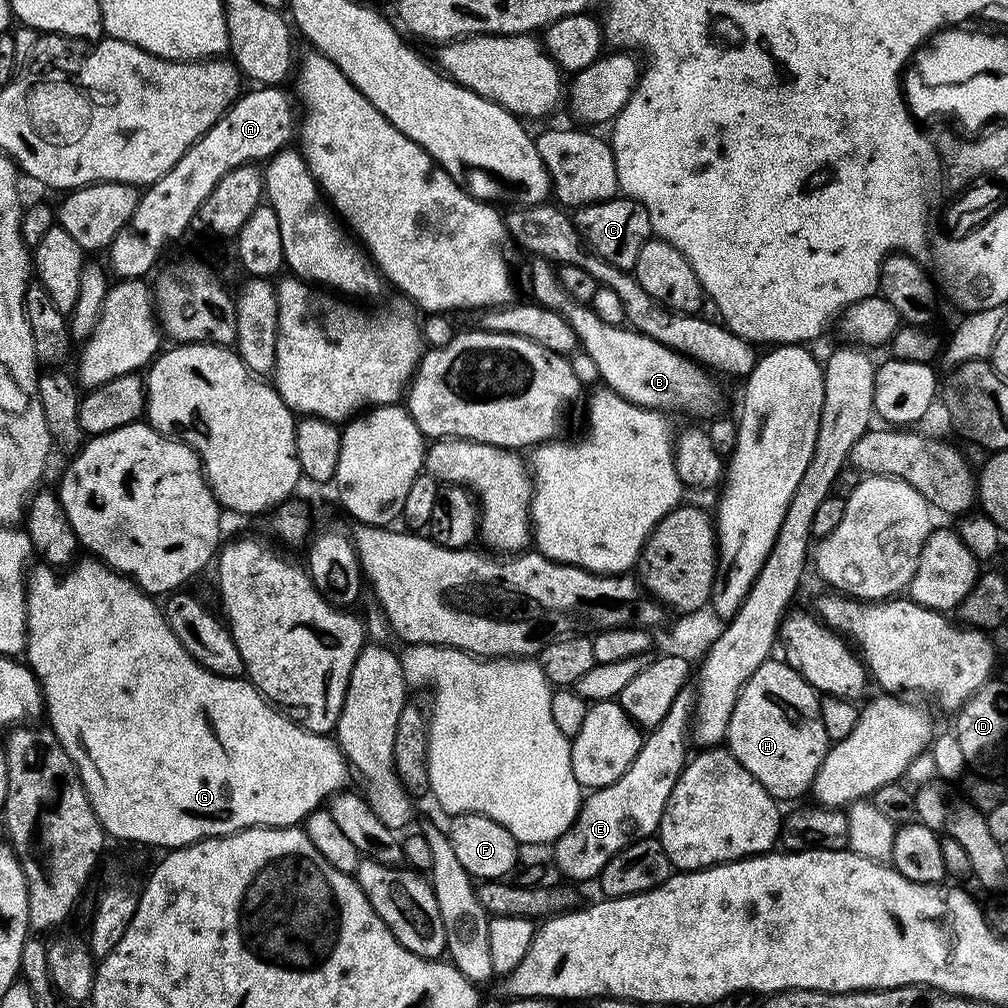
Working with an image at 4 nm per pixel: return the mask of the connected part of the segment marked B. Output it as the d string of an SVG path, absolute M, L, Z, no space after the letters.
M533 259L533 264L528 268L528 284L532 287L531 299L544 309L557 312L573 328L579 340L579 347L582 352L590 356L591 361L598 366L599 379L603 387L609 392L617 392L626 402L637 404L640 408L651 408L653 410L663 410L665 413L690 412L694 416L706 416L705 418L715 418L721 415L720 407L724 404L723 396L716 390L715 386L708 381L709 373L701 370L691 359L681 355L674 349L667 348L654 338L647 337L635 330L632 326L621 326L602 322L598 314L594 314L591 306L580 304L560 284L560 273L547 259Z

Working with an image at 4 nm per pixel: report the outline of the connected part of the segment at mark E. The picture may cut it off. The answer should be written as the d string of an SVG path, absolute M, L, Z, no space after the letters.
M686 686L678 692L669 713L658 727L651 729L643 739L626 772L616 782L593 789L583 799L575 823L552 846L554 862L566 877L593 881L618 850L624 849L632 840L647 839L657 833L662 811L688 761L686 742L694 711L695 691Z

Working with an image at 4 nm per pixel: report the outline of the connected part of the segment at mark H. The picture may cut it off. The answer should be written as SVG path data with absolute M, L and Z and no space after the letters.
M769 658L742 686L734 714L730 714L726 747L729 752L762 782L762 786L778 802L796 800L812 787L814 778L822 766L824 756L830 747L826 729L820 717L821 697L815 688L805 682L789 664L780 658Z

